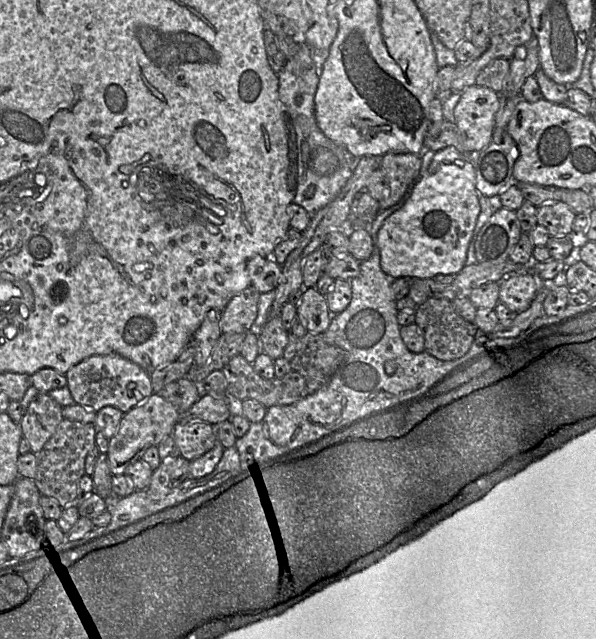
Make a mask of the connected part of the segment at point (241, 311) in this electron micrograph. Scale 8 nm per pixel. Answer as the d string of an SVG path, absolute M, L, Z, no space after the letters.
M248 286L230 299L221 313L222 333L247 333L258 314L260 293Z

